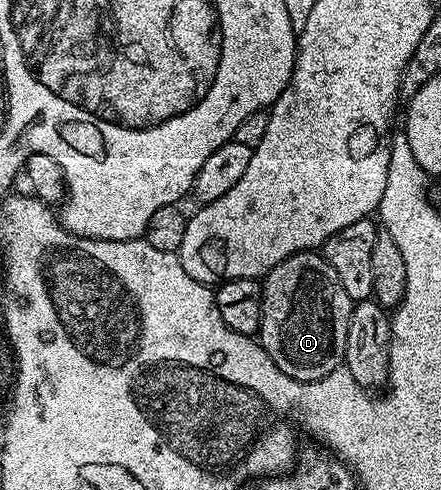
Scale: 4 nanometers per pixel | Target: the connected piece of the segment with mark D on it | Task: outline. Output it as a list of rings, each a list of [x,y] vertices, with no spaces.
[[[316,250],[297,251],[279,265],[275,265],[263,277],[261,288],[261,347],[275,361],[275,365],[287,377],[300,383],[314,383],[316,379],[327,377],[334,369],[342,366],[347,345],[347,325],[353,312],[354,300],[347,297],[347,289],[339,281],[339,276],[331,265]]]

